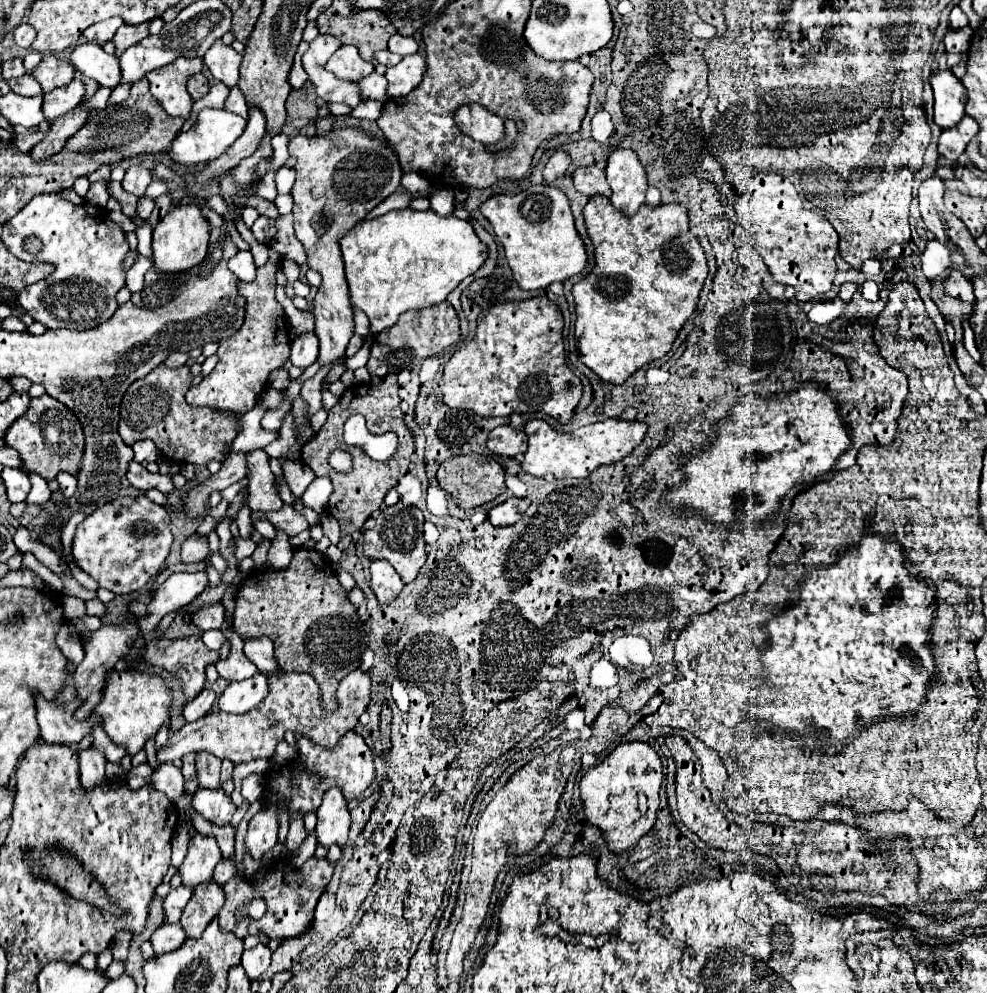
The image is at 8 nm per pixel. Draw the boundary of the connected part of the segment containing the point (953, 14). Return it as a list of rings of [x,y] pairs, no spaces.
[[[954,5],[952,11],[950,11],[950,27],[952,29],[960,29],[960,27],[966,27],[966,25],[968,25],[966,13],[958,5]]]

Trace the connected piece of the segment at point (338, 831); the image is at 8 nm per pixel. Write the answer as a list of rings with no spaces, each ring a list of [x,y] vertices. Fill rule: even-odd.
[[[336,787],[328,789],[326,795],[322,795],[322,805],[318,807],[316,815],[318,815],[318,825],[316,825],[318,843],[326,847],[334,843],[344,847],[350,829],[350,809],[346,797]]]

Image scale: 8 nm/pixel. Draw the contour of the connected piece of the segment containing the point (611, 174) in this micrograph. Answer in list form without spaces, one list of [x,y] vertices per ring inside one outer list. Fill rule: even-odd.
[[[614,149],[608,157],[606,179],[612,187],[612,205],[632,217],[638,207],[644,203],[644,195],[648,189],[646,171],[630,149]]]

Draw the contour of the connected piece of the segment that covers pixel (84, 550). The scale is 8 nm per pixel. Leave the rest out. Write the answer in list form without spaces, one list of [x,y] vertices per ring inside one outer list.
[[[120,497],[78,523],[72,541],[72,555],[78,567],[100,587],[124,595],[140,591],[162,571],[170,545],[170,517],[162,505],[152,503],[148,497]]]

